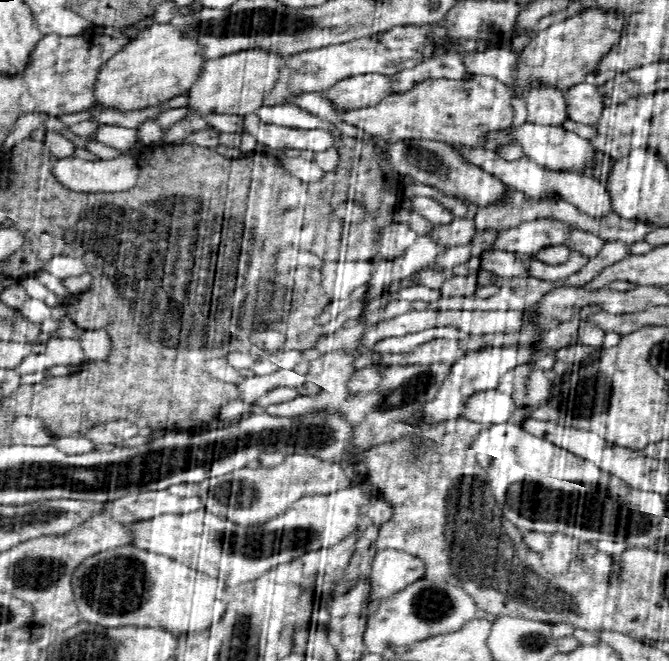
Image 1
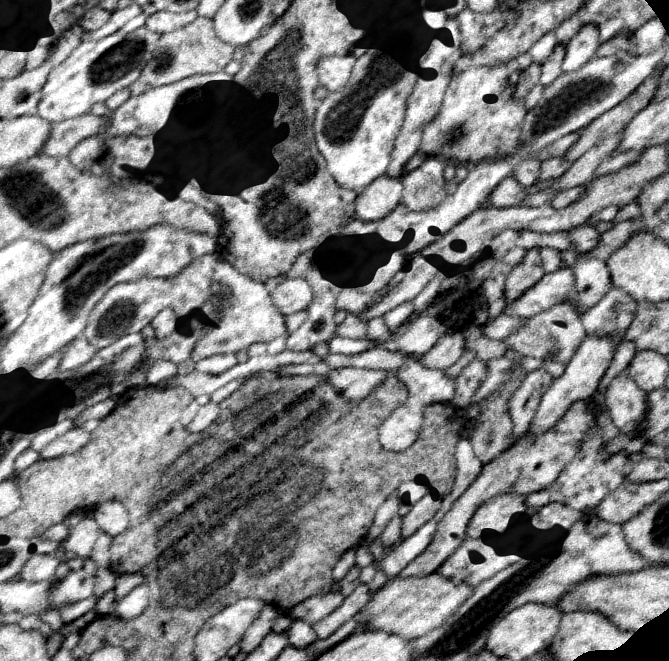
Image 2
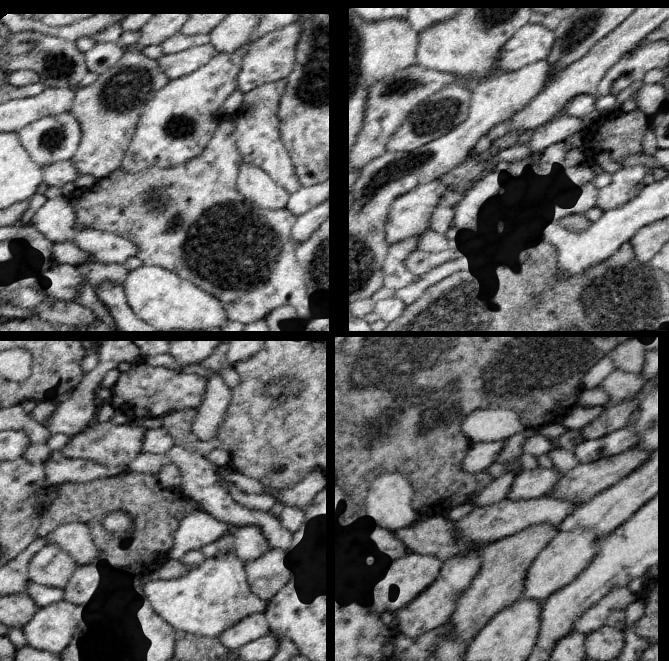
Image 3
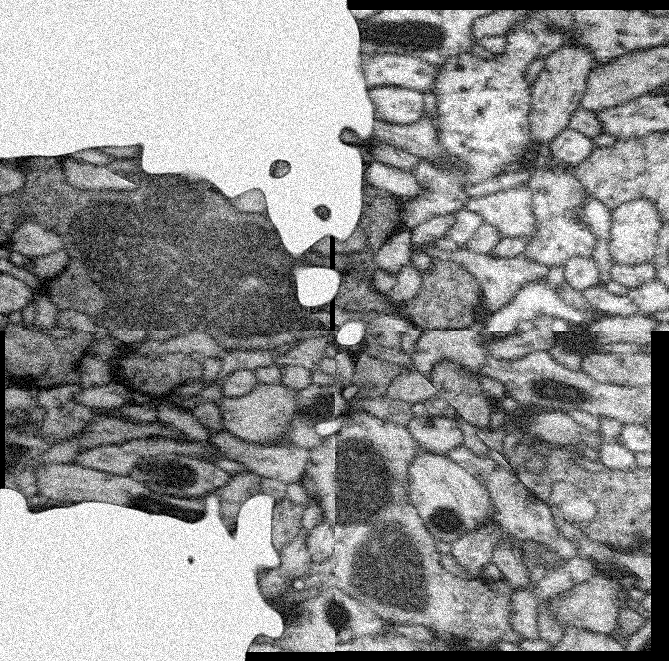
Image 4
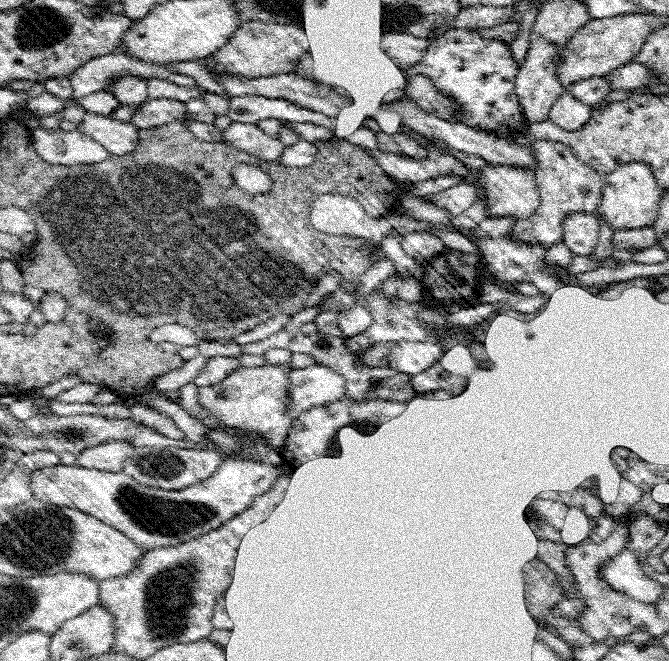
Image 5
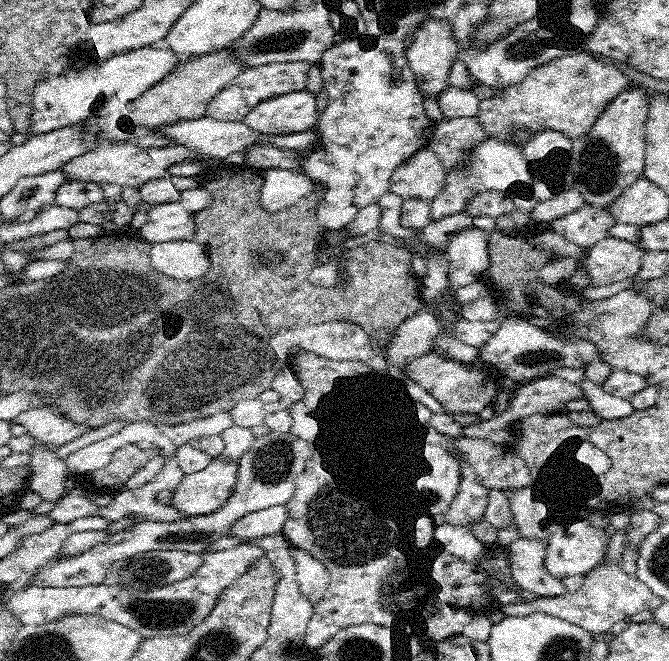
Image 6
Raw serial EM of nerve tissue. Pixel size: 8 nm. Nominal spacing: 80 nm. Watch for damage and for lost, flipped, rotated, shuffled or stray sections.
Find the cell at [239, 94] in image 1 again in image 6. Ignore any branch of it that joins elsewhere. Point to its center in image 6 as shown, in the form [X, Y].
[184, 96]

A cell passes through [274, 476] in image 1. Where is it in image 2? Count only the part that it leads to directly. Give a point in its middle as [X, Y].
[129, 306]

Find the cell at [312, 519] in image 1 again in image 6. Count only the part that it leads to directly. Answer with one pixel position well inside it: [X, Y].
[175, 609]

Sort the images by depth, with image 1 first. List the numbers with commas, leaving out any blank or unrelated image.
1, 2, 5, 4, 6, 3

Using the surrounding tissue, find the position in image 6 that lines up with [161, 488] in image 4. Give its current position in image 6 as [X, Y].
[145, 583]

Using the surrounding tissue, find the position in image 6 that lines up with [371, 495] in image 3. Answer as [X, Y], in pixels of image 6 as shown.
[292, 203]

